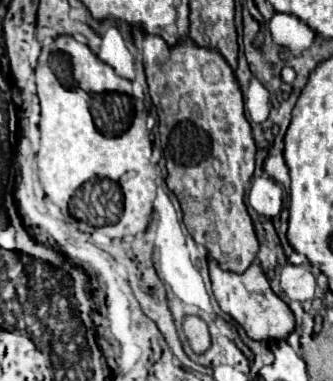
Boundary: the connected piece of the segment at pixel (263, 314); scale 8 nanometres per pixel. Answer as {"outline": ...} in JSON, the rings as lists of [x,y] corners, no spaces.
{"outline":[[[209,262],[209,276],[213,284],[213,296],[217,298],[221,310],[239,322],[251,340],[273,344],[287,340],[295,332],[295,316],[291,308],[269,288],[269,282],[259,266],[251,264],[247,272],[231,274],[221,270],[215,262]]]}

